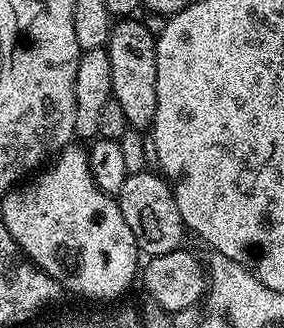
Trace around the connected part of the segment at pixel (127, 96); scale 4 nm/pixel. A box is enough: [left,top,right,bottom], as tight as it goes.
[105,16,157,132]

